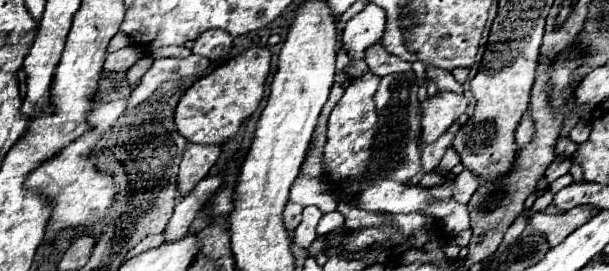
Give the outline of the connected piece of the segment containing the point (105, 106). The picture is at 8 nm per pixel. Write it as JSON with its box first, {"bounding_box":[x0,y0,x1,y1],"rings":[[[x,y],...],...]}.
{"bounding_box":[26,99,128,235],"rings":[[[118,99],[110,103],[96,101],[94,109],[88,115],[88,123],[94,125],[94,129],[78,137],[72,145],[62,149],[54,159],[42,163],[36,171],[30,173],[26,181],[26,189],[40,189],[42,193],[50,195],[50,199],[54,201],[54,211],[46,227],[48,235],[58,233],[60,229],[70,225],[92,225],[108,213],[110,205],[114,203],[114,179],[108,173],[96,171],[90,157],[94,145],[100,141],[104,131],[126,111],[126,107],[128,107],[128,99]]]}

